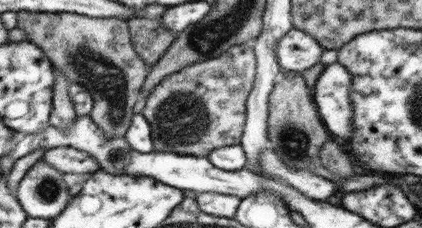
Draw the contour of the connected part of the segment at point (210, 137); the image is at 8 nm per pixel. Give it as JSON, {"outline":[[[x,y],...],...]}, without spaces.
{"outline":[[[244,43],[230,47],[216,58],[191,64],[163,78],[147,96],[142,116],[151,128],[154,148],[158,152],[207,157],[213,150],[223,146],[236,146],[246,124],[246,103],[255,81],[257,58],[253,47]]]}

